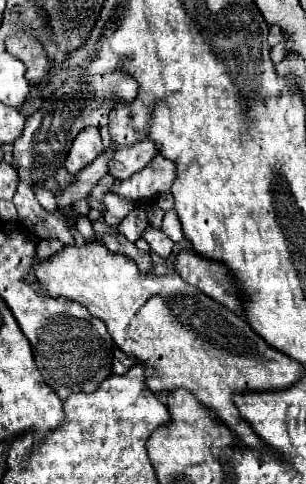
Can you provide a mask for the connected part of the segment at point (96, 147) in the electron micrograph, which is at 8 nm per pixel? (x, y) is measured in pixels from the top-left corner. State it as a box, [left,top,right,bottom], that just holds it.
[64,127,104,175]

